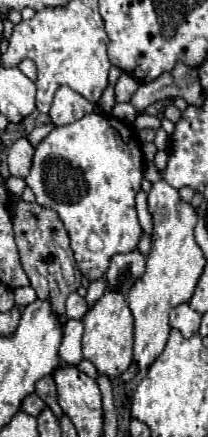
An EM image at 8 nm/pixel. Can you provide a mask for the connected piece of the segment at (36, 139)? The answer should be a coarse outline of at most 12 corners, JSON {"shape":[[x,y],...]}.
{"shape":[[53,124],[37,126],[27,140],[37,146],[53,128]]}

